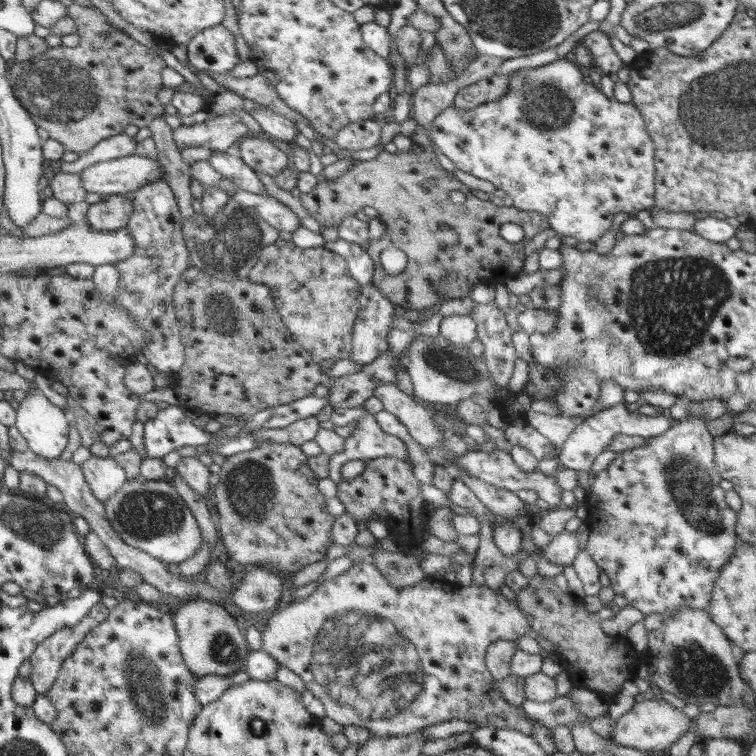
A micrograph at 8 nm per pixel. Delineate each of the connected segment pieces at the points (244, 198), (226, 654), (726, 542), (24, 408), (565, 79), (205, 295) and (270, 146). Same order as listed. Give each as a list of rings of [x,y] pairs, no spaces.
[[[240,189],[233,193],[230,200],[238,206],[246,206],[246,208],[256,210],[256,214],[260,214],[262,220],[268,222],[276,230],[292,232],[296,230],[296,227],[302,225],[296,213],[271,196],[259,196]]]
[[[192,599],[182,602],[173,615],[179,638],[179,649],[190,673],[198,678],[216,676],[228,679],[234,674],[246,671],[246,662],[251,648],[245,634],[238,629],[237,621],[219,603],[210,600]]]
[[[690,416],[685,420],[673,422],[671,428],[665,434],[647,439],[646,446],[620,452],[619,456],[611,462],[606,470],[600,470],[596,474],[588,491],[586,506],[589,508],[589,516],[585,522],[590,531],[590,538],[588,538],[585,551],[590,554],[601,572],[608,575],[611,582],[610,588],[614,590],[615,594],[622,596],[630,606],[634,606],[645,616],[652,613],[674,615],[680,607],[699,608],[706,611],[706,608],[710,608],[710,596],[712,596],[714,580],[718,578],[722,566],[725,566],[730,557],[734,556],[735,549],[741,546],[741,541],[734,531],[738,522],[738,513],[728,506],[725,500],[726,491],[719,486],[722,478],[714,469],[714,439],[707,430],[707,424],[708,422],[705,422],[702,418]]]
[[[15,362],[15,368],[16,372],[30,381],[33,386],[33,390],[26,395],[16,410],[15,427],[26,439],[28,448],[34,455],[47,460],[59,459],[69,441],[69,432],[72,427],[69,415],[58,406],[51,404],[43,392],[36,387],[37,384],[34,380],[36,372],[33,368],[22,362]]]
[[[555,57],[549,60],[549,64],[545,66],[514,71],[510,75],[508,91],[498,100],[485,102],[476,108],[470,108],[470,110],[458,110],[458,108],[450,105],[434,118],[433,126],[429,132],[438,150],[442,151],[442,154],[456,166],[456,169],[468,172],[476,178],[492,182],[496,189],[501,189],[502,192],[506,193],[506,200],[512,206],[523,211],[538,212],[542,216],[547,216],[549,228],[552,228],[561,238],[572,236],[578,242],[596,244],[602,234],[611,233],[612,219],[618,212],[627,212],[633,216],[639,210],[650,210],[655,207],[653,198],[655,194],[655,163],[657,162],[655,146],[640,111],[632,102],[622,103],[612,100],[610,97],[606,97],[600,89],[594,87],[593,83],[584,82],[584,76],[580,70],[565,58]]]
[[[189,266],[188,269],[184,269],[182,275],[180,275],[178,285],[174,287],[173,307],[181,328],[181,342],[185,348],[184,365],[172,376],[172,382],[170,384],[170,388],[176,393],[179,406],[185,407],[187,410],[189,408],[196,408],[196,410],[200,410],[201,414],[206,413],[211,416],[230,414],[233,420],[241,421],[253,417],[254,414],[262,410],[292,404],[296,400],[310,396],[314,393],[318,385],[322,384],[324,372],[320,369],[319,363],[314,362],[312,355],[305,348],[302,348],[302,345],[298,344],[298,341],[294,340],[294,336],[290,334],[290,330],[282,324],[282,318],[278,314],[278,308],[275,306],[274,300],[272,300],[272,292],[266,284],[258,284],[250,280],[250,278],[220,280],[220,278],[214,278],[214,276],[206,274],[206,272],[202,272],[202,270],[195,266]]]
[[[246,134],[238,137],[237,141],[236,152],[255,173],[269,174],[274,178],[288,166],[289,158],[269,140]]]

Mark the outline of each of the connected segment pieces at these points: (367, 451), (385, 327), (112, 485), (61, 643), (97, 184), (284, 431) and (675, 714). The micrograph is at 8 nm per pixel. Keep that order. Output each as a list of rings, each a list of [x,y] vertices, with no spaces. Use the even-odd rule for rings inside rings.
[[[364,414],[355,423],[352,435],[344,440],[344,449],[328,456],[327,478],[332,482],[337,484],[343,479],[340,468],[348,461],[393,457],[409,462],[405,444],[400,438],[383,432],[374,415]]]
[[[372,284],[362,286],[358,296],[358,318],[352,328],[350,360],[370,364],[388,351],[388,331],[394,319],[394,304]]]
[[[91,456],[81,465],[86,484],[104,503],[127,481],[125,471],[111,458]]]
[[[85,615],[78,624],[58,629],[36,645],[35,652],[29,658],[32,668],[28,678],[37,694],[45,694],[50,690],[58,677],[63,660],[74,652],[78,643],[91,635],[88,633],[88,619],[88,615]]]
[[[136,153],[92,164],[80,173],[85,190],[100,196],[134,193],[145,184],[163,180],[162,176],[162,163]]]
[[[316,416],[296,420],[286,428],[263,429],[253,435],[258,442],[272,442],[273,444],[294,444],[300,447],[305,442],[313,440],[320,426]]]
[[[663,698],[644,699],[642,702],[635,702],[631,710],[618,718],[611,738],[625,747],[660,752],[666,751],[684,732],[690,731],[691,728],[692,722],[688,709],[678,709]]]

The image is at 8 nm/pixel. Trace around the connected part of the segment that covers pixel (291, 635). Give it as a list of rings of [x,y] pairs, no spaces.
[[[367,559],[354,563],[343,573],[336,575],[332,580],[326,580],[318,585],[306,599],[291,602],[288,606],[272,612],[268,618],[266,628],[262,634],[262,650],[275,658],[279,664],[289,668],[303,682],[306,689],[310,690],[318,700],[321,700],[325,708],[325,716],[338,722],[342,726],[362,726],[370,730],[370,737],[384,738],[384,736],[402,736],[410,734],[427,726],[448,722],[448,720],[462,720],[471,723],[476,727],[495,726],[498,728],[509,728],[532,736],[533,728],[540,724],[539,720],[531,719],[521,706],[514,706],[502,698],[499,683],[493,680],[484,664],[485,654],[488,646],[497,640],[507,640],[516,642],[524,635],[535,635],[526,620],[524,613],[517,606],[516,602],[510,602],[501,592],[494,592],[486,584],[477,586],[474,584],[460,585],[458,582],[450,582],[444,579],[436,579],[428,576],[420,580],[414,586],[404,586],[404,588],[394,588],[386,576]]]

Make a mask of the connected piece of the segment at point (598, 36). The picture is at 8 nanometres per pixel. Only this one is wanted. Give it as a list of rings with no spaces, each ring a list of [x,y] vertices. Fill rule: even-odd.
[[[599,30],[590,32],[580,40],[580,44],[592,53],[593,64],[608,75],[617,74],[620,68],[628,67],[613,50],[609,37]]]

